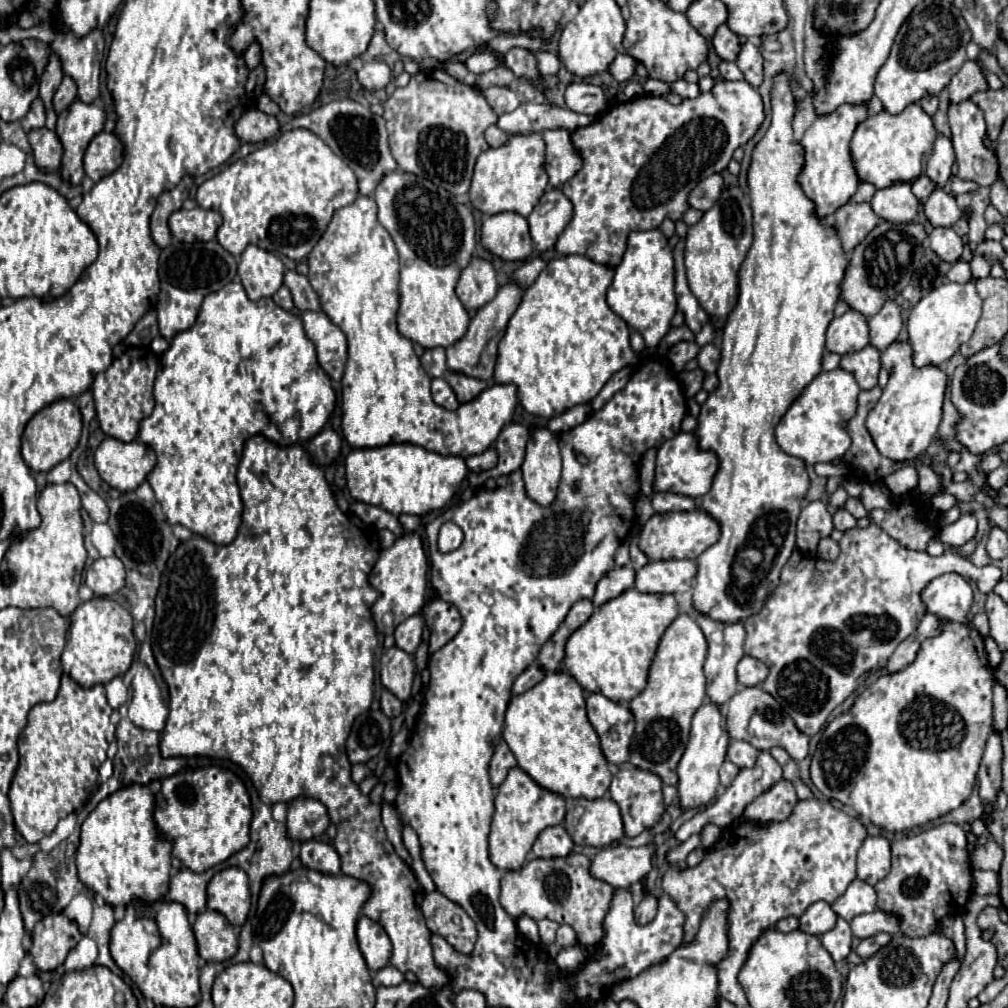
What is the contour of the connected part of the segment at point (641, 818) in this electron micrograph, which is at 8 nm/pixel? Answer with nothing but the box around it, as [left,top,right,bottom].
[610,766,664,836]

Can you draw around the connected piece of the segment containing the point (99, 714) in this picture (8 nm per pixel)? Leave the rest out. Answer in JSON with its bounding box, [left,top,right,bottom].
[10,676,114,842]

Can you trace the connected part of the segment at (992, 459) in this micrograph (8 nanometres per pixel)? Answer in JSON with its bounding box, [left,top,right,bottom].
[978,453,1002,475]

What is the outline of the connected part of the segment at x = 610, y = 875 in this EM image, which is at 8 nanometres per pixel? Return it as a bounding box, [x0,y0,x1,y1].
[592,848,652,888]

